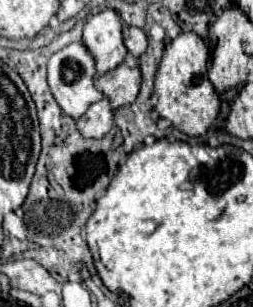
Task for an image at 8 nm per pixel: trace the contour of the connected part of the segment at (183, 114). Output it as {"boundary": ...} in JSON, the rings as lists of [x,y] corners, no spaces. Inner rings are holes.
{"boundary":[[[185,31],[165,47],[159,71],[155,75],[155,111],[159,113],[159,117],[169,119],[179,131],[191,137],[203,135],[219,115],[221,107],[219,93],[207,77],[207,61],[209,47],[205,45],[205,41],[197,33]]]}

